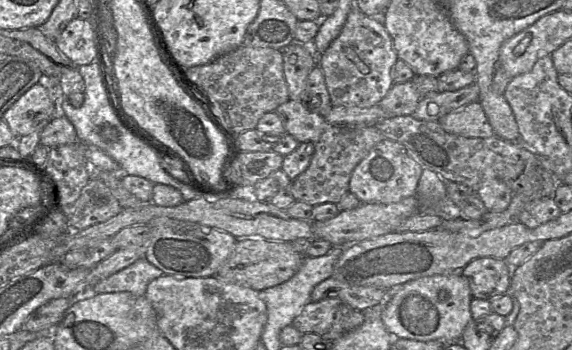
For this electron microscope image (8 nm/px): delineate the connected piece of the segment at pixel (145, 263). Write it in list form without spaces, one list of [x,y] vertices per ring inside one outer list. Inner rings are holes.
[[[145,257],[117,273],[96,282],[81,296],[95,296],[103,293],[129,292],[144,296],[148,284],[164,273]]]

